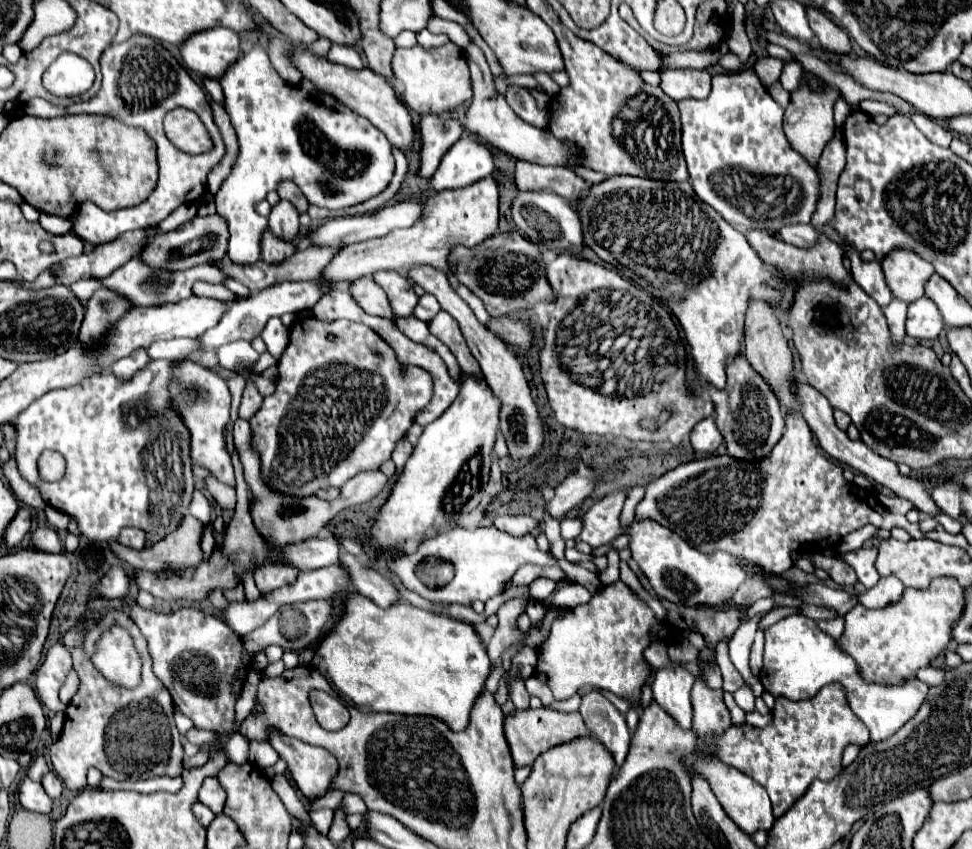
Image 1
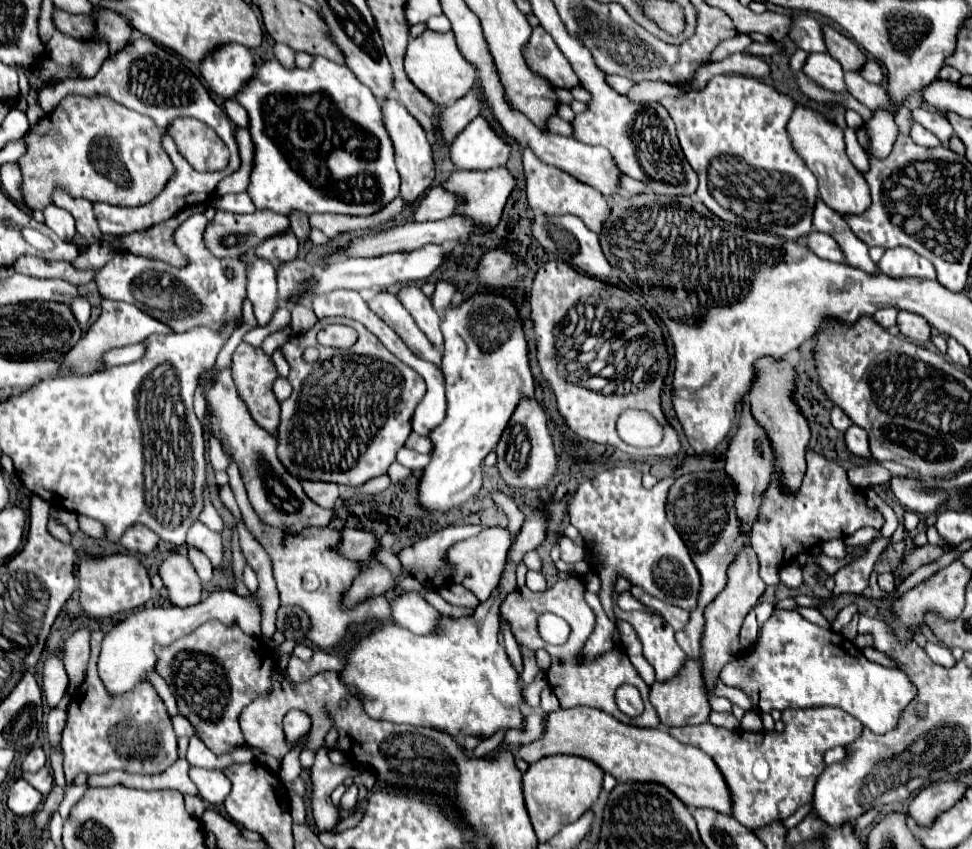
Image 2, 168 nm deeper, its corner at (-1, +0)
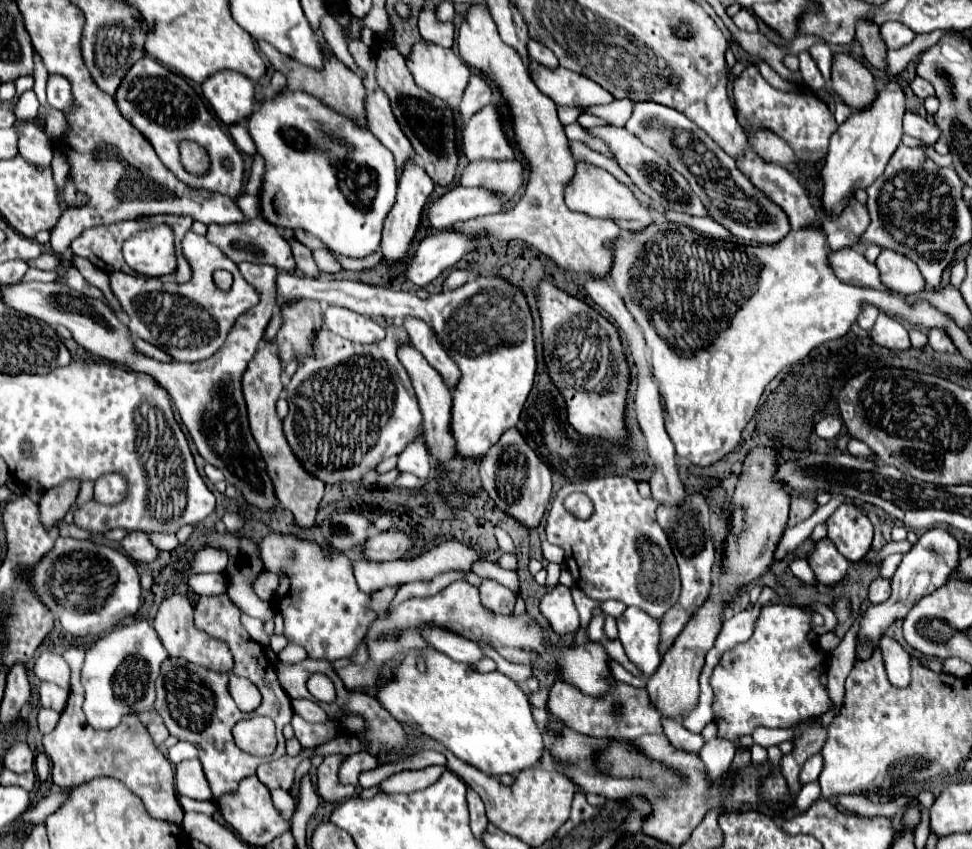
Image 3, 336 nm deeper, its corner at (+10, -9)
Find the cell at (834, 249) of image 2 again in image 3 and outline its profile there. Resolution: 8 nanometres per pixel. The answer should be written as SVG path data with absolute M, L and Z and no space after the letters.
M839 249L839 251L829 251L827 255L829 267L835 271L835 275L851 285L859 287L875 287L875 289L887 289L879 281L879 271L873 263L869 263L861 253L855 249Z

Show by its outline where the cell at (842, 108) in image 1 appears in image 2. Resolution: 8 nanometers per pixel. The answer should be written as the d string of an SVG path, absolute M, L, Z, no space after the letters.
M827 52L809 54L802 72L826 90L846 92L844 72L842 72L840 64Z

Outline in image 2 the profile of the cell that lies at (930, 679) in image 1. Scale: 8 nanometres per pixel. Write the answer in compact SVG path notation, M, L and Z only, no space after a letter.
M867 647L863 649L861 652L862 654L864 654L864 656L866 656L866 658L868 658L868 660L872 662L876 662L888 668L897 669L896 663L893 660L890 660L888 656L876 650L876 648L874 647Z

